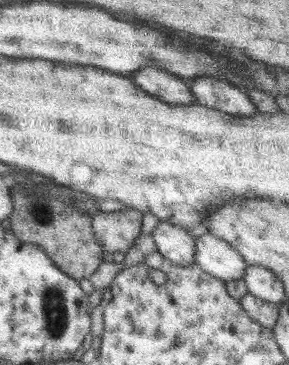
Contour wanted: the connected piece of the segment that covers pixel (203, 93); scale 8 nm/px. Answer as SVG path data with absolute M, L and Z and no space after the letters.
M214 76L191 79L192 93L198 104L237 116L257 114L253 101L239 87Z

